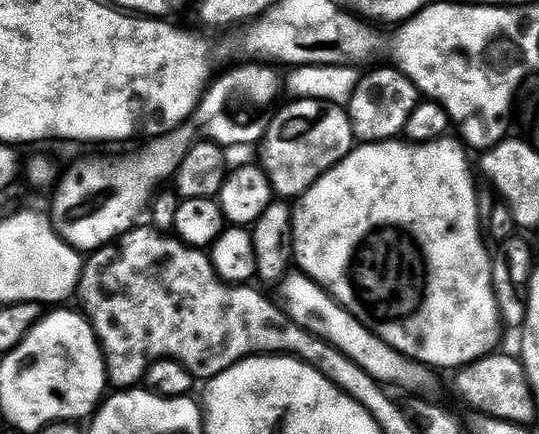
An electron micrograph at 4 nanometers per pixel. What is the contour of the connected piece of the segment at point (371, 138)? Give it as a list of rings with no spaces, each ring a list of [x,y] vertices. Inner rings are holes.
[[[391,65],[377,66],[361,74],[358,85],[346,104],[352,134],[361,144],[395,140],[404,135],[406,121],[410,121],[410,113],[418,109],[420,102],[422,102],[420,90],[416,88],[414,81],[410,81],[410,77],[406,77]]]

